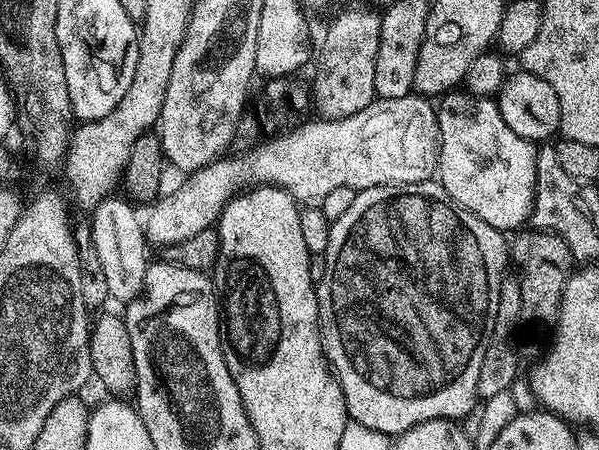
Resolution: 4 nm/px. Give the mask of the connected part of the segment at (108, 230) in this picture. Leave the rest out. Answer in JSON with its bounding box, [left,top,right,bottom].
[91,195,151,303]

